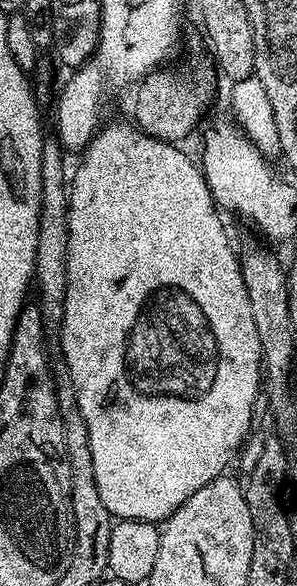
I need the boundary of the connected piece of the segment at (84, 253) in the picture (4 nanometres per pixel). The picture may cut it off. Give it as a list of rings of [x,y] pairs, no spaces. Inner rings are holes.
[[[132,121],[113,122],[102,125],[94,135],[88,146],[80,155],[81,163],[77,171],[72,171],[69,192],[69,243],[67,244],[67,292],[65,293],[65,311],[61,321],[59,339],[61,347],[59,353],[64,358],[69,375],[75,388],[75,396],[79,400],[79,412],[87,424],[87,436],[91,448],[91,460],[95,464],[95,484],[99,484],[99,496],[103,504],[107,504],[110,514],[114,519],[130,518],[140,522],[154,524],[164,523],[174,512],[180,508],[189,496],[198,492],[203,484],[211,484],[211,480],[222,477],[229,466],[229,461],[237,454],[249,425],[255,422],[255,412],[225,412],[225,330],[253,330],[255,320],[251,316],[251,300],[247,294],[189,294],[189,286],[181,286],[177,278],[169,278],[167,274],[173,274],[173,270],[241,270],[238,251],[229,243],[225,235],[225,226],[221,223],[222,211],[213,201],[213,193],[201,172],[201,167],[193,162],[181,151],[180,145],[172,142],[164,142],[158,138],[147,136],[142,130],[137,129]],[[105,256],[119,256],[119,262],[133,274],[133,270],[157,270],[157,286],[149,286],[145,294],[141,294],[141,302],[137,302],[137,314],[133,319],[137,322],[129,322],[130,329],[127,338],[123,338],[123,332],[119,330],[115,322],[117,314],[117,300],[125,300],[125,290],[129,290],[129,276],[115,268],[115,264],[105,264]],[[153,302],[153,331],[141,338],[137,346],[139,336],[138,326],[147,318],[147,307]]]

